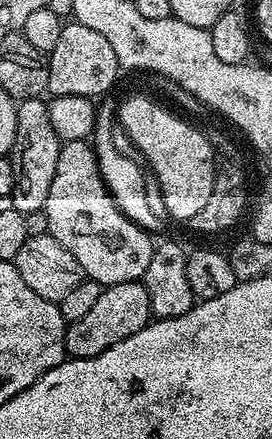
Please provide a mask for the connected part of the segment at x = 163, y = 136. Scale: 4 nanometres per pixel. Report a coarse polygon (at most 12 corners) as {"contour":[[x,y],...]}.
{"contour":[[142,100],[119,103],[122,134],[147,158],[168,216],[212,195],[211,151]]}

